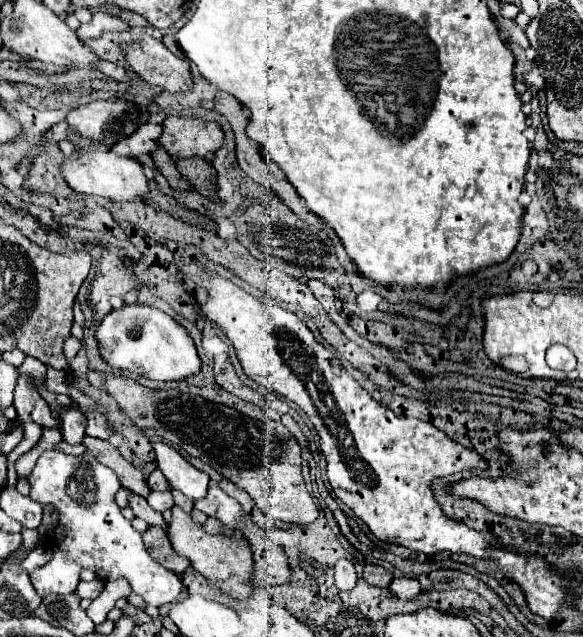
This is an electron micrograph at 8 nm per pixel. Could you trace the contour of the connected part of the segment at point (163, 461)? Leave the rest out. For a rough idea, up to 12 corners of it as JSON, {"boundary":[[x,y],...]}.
{"boundary":[[156,441],[156,465],[190,501],[206,495],[208,475]]}

